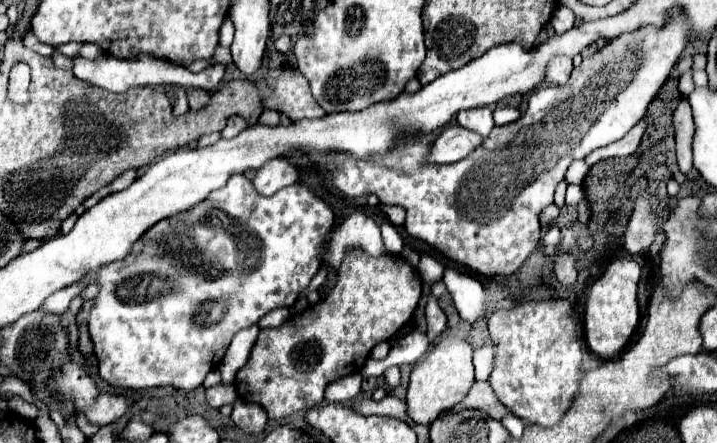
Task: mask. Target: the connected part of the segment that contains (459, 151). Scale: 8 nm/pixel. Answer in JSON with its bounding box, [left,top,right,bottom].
[429,127,485,163]

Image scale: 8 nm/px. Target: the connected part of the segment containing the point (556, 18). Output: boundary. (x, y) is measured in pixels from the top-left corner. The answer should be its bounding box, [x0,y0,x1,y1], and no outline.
[551,5,575,35]

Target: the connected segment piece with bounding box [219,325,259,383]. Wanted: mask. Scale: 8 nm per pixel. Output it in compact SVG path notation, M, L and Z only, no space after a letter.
M253 325L253 327L247 327L247 329L239 331L233 337L233 341L231 341L227 353L225 353L225 359L221 361L221 367L219 367L223 383L233 383L235 381L237 371L249 359L249 353L251 353L251 349L253 349L253 345L257 341L257 335L259 335L259 327Z

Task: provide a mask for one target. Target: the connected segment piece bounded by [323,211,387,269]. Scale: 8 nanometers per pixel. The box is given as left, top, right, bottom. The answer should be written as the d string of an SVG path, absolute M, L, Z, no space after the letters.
M355 211L351 215L343 217L331 229L329 241L327 241L325 251L323 251L323 261L329 267L339 269L347 247L361 247L373 257L387 253L383 239L381 239L379 225L361 211Z

